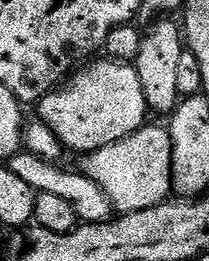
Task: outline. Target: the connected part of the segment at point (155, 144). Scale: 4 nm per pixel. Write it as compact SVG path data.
M153 122L128 138L120 138L120 142L112 142L112 146L89 153L83 160L86 161L80 164L81 171L108 196L115 213L148 210L171 195L172 138L165 127L157 128Z

